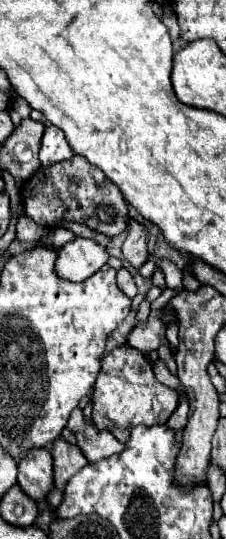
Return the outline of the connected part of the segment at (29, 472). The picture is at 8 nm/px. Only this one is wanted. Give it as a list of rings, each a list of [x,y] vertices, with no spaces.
[[[34,448],[18,462],[18,484],[36,502],[52,490],[52,456],[46,448]]]

